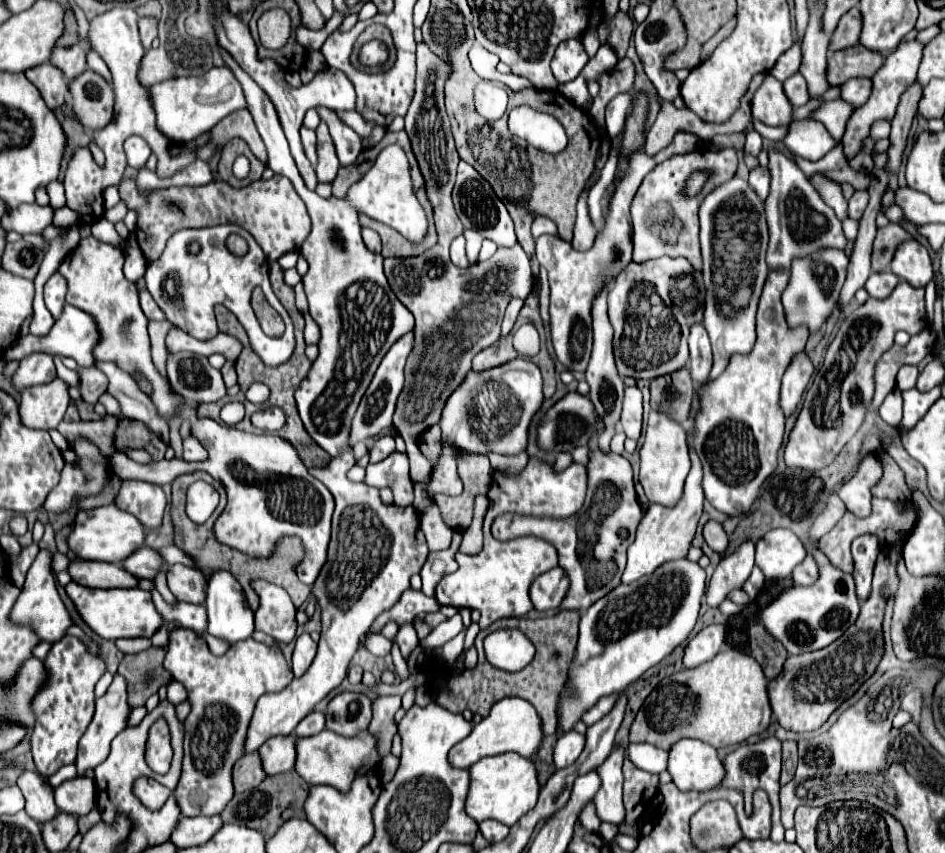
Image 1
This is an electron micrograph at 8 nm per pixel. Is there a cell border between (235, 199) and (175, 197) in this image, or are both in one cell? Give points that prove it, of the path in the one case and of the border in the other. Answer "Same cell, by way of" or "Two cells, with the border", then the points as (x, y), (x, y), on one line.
Same cell, by way of (208, 197)

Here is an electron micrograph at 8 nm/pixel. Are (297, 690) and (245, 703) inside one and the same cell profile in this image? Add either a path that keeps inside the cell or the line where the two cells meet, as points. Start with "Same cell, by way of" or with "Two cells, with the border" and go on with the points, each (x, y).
Two cells, with the border (246, 753), (244, 751), (244, 745), (247, 741), (247, 732), (259, 698), (268, 693), (281, 693), (293, 681), (294, 677)

